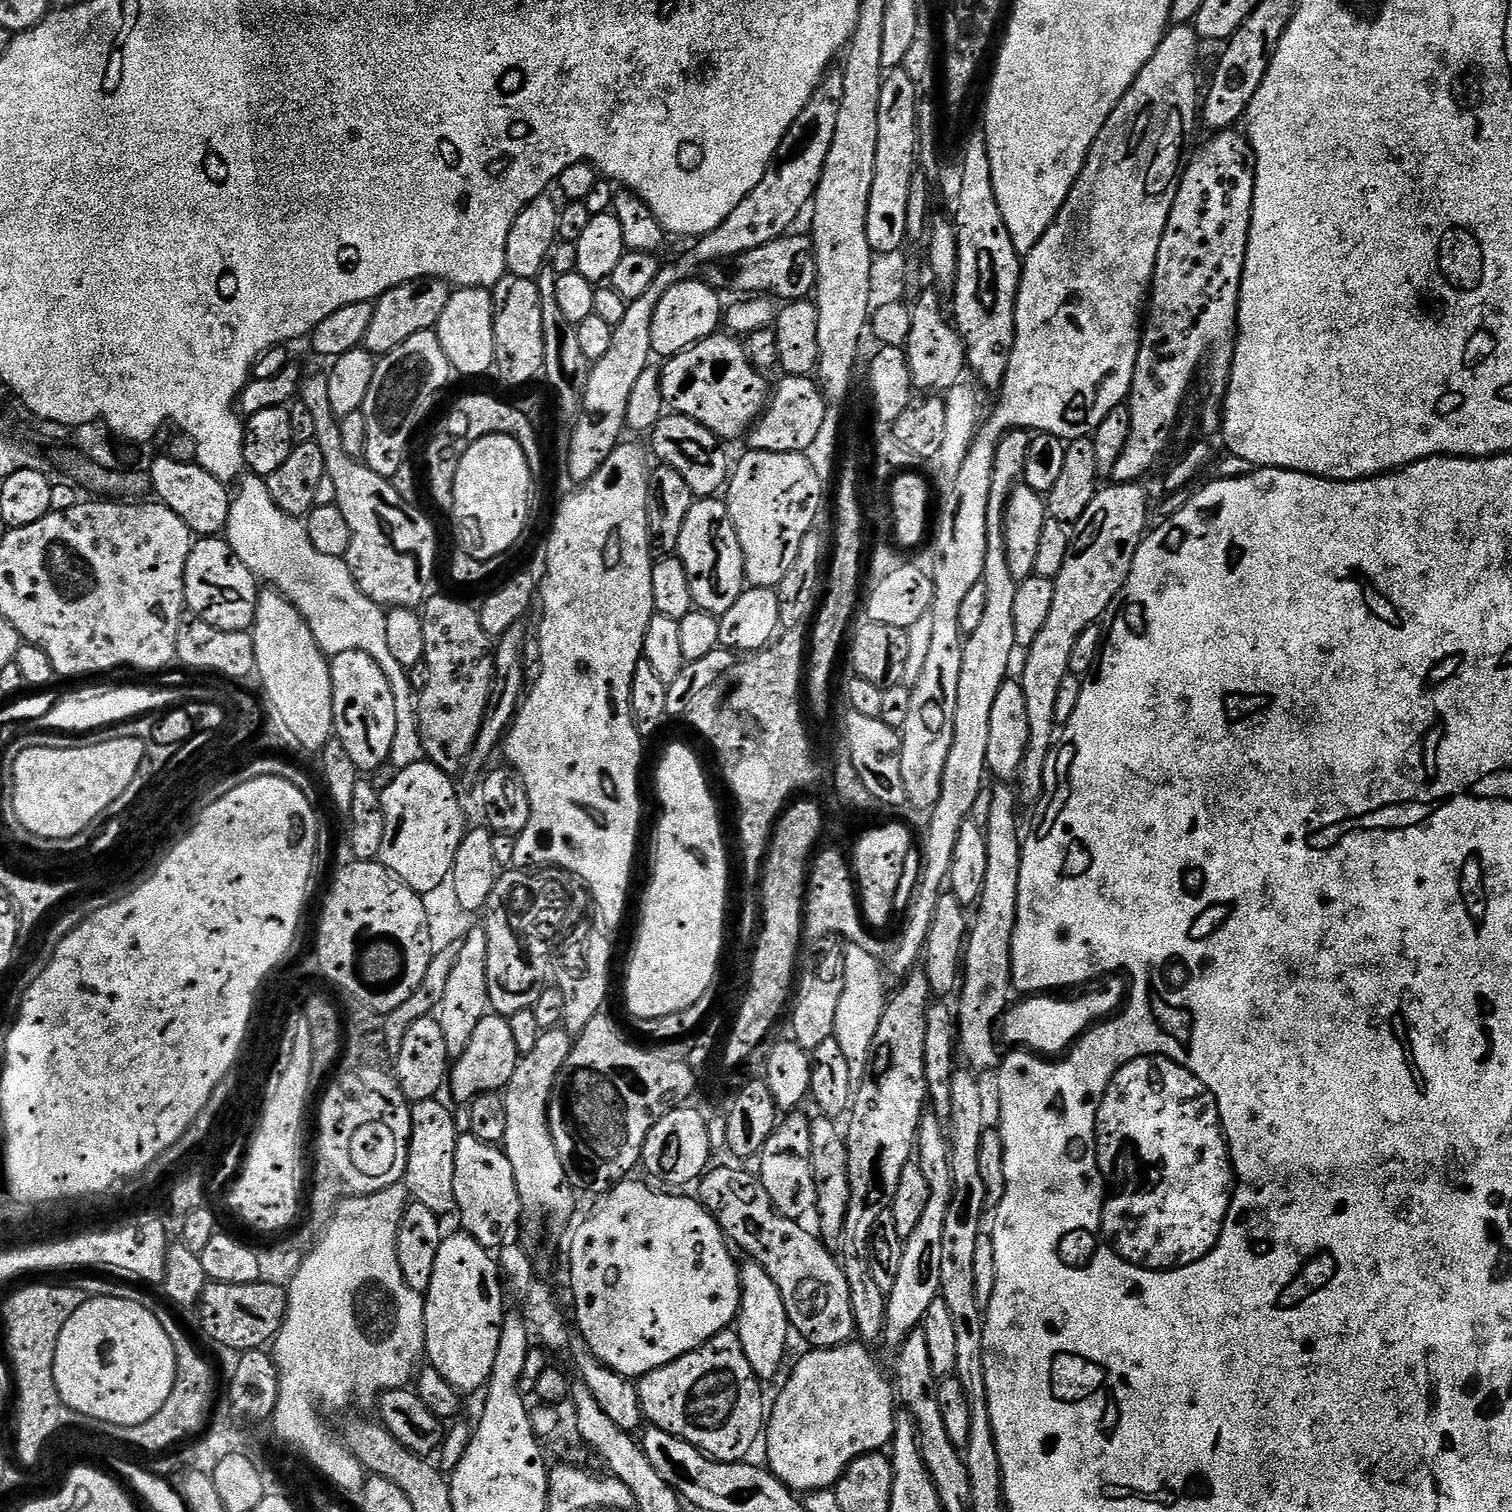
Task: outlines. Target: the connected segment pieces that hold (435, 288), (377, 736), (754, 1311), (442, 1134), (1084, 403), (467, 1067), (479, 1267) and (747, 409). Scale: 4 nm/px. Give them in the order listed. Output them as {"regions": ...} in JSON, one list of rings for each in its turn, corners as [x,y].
{"regions":[[[[411,280],[402,286],[394,286],[389,292],[383,292],[375,301],[374,318],[370,318],[370,330],[366,330],[363,347],[379,358],[390,354],[390,350],[398,350],[406,338],[433,331],[452,293],[453,289],[446,280]]],[[[343,652],[331,657],[332,670],[332,727],[335,739],[346,746],[346,754],[354,761],[354,766],[361,774],[370,774],[378,766],[388,763],[390,746],[394,742],[394,694],[384,671],[365,652]]],[[[748,1262],[748,1265],[745,1263],[741,1267],[740,1315],[736,1318],[734,1330],[740,1335],[746,1362],[750,1362],[750,1370],[754,1370],[757,1380],[767,1382],[774,1379],[784,1364],[784,1355],[788,1352],[790,1325],[782,1294],[778,1294],[778,1286],[774,1286],[770,1274],[766,1274],[766,1270],[758,1263]]],[[[440,1098],[417,1100],[411,1105],[412,1137],[408,1143],[408,1161],[402,1183],[415,1203],[427,1206],[437,1214],[452,1214],[456,1212],[454,1150],[458,1135],[454,1128],[453,1109],[442,1101]]],[[[1178,24],[1169,27],[1165,32],[1158,50],[1154,50],[1154,58],[1142,66],[1138,78],[1126,90],[1126,94],[1114,106],[1110,118],[1106,118],[1106,126],[1098,134],[1094,146],[1088,152],[1086,166],[1078,178],[1076,185],[1070,190],[1062,210],[1054,218],[1054,222],[1042,234],[1039,242],[1030,249],[1023,257],[1023,268],[1021,270],[1020,289],[1017,292],[1016,302],[1016,345],[1012,353],[1011,368],[1002,388],[998,392],[1000,401],[992,408],[992,413],[987,413],[986,419],[981,423],[976,436],[972,439],[970,450],[966,454],[966,460],[962,462],[962,468],[958,474],[951,477],[950,484],[952,489],[948,492],[948,497],[944,500],[944,505],[940,508],[940,521],[936,524],[936,537],[932,540],[932,568],[930,575],[934,586],[934,598],[930,613],[934,618],[934,627],[931,635],[930,650],[927,652],[926,662],[923,663],[922,674],[912,688],[910,698],[910,714],[906,717],[906,722],[901,735],[901,764],[902,764],[902,785],[905,786],[907,803],[916,808],[930,810],[938,802],[940,797],[940,787],[942,786],[942,774],[946,770],[946,758],[950,754],[950,746],[954,742],[954,710],[958,710],[958,677],[962,674],[962,650],[966,633],[959,626],[959,614],[962,602],[965,601],[966,594],[973,589],[974,584],[983,581],[984,567],[986,566],[986,550],[988,549],[988,503],[990,502],[990,486],[992,485],[992,471],[994,470],[994,454],[1000,444],[1000,439],[1007,432],[1017,430],[1031,430],[1033,433],[1049,432],[1054,434],[1062,441],[1077,440],[1083,436],[1091,437],[1096,431],[1096,427],[1114,410],[1114,406],[1125,403],[1128,398],[1128,391],[1134,378],[1134,366],[1138,362],[1138,350],[1140,349],[1140,338],[1142,335],[1142,313],[1146,308],[1146,297],[1152,287],[1152,275],[1154,266],[1158,258],[1158,246],[1162,242],[1162,234],[1166,230],[1166,222],[1170,218],[1170,206],[1174,206],[1176,189],[1180,186],[1182,175],[1182,161],[1184,156],[1184,143],[1188,140],[1188,135],[1198,128],[1198,105],[1202,100],[1202,84],[1196,81],[1196,59],[1200,56],[1202,41],[1192,24]]],[[[489,1014],[478,1022],[478,1030],[474,1030],[474,1038],[470,1038],[470,1046],[461,1056],[455,1057],[450,1068],[450,1088],[452,1084],[453,1101],[471,1102],[486,1092],[499,1093],[507,1088],[510,1078],[514,1078],[516,1063],[522,1053],[514,1042],[514,1030],[511,1019]]],[[[456,1230],[453,1236],[452,1233],[445,1235],[442,1246],[438,1246],[438,1259],[434,1261],[434,1278],[430,1278],[430,1286],[424,1296],[424,1350],[427,1363],[431,1365],[431,1367],[436,1368],[438,1374],[442,1374],[442,1378],[446,1378],[446,1382],[450,1382],[450,1386],[454,1386],[457,1392],[461,1394],[476,1391],[479,1393],[481,1389],[487,1385],[488,1379],[492,1377],[494,1358],[498,1358],[498,1338],[502,1334],[504,1314],[506,1311],[504,1292],[506,1293],[506,1288],[502,1283],[502,1273],[497,1261],[494,1259],[493,1253],[489,1251],[489,1249],[483,1248],[473,1236],[469,1236],[468,1233],[463,1230]]],[[[713,334],[676,356],[663,361],[660,374],[662,398],[673,413],[694,418],[721,441],[736,440],[745,435],[760,419],[770,395],[765,373],[755,368],[743,343],[732,334]]]]}

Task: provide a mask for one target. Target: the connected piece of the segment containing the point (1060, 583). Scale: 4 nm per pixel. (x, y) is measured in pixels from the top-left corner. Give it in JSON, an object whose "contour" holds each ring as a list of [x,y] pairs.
{"contour":[[[1112,482],[1109,485],[1109,488],[1101,487],[1097,491],[1090,506],[1086,506],[1086,514],[1082,514],[1082,518],[1078,518],[1071,529],[1066,562],[1062,562],[1062,570],[1054,577],[1056,589],[1050,614],[1042,625],[1038,638],[1034,638],[1034,642],[1026,649],[1025,656],[1028,657],[1024,660],[1024,673],[1018,676],[1018,683],[1026,694],[1026,714],[1030,722],[1030,738],[1018,773],[1018,781],[1020,780],[1018,792],[1023,799],[1024,796],[1028,800],[1041,799],[1044,796],[1044,774],[1048,770],[1050,757],[1054,752],[1054,737],[1058,732],[1058,725],[1054,718],[1054,702],[1058,702],[1058,690],[1062,687],[1062,678],[1070,675],[1068,667],[1070,654],[1074,651],[1074,642],[1078,642],[1078,634],[1082,634],[1086,626],[1097,623],[1107,613],[1109,606],[1116,601],[1120,587],[1123,586],[1124,580],[1132,569],[1134,554],[1149,527],[1148,492],[1143,488],[1145,485],[1140,482],[1131,484]]]}

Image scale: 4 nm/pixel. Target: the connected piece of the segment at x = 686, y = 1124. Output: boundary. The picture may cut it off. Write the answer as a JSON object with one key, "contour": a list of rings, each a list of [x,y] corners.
{"contour":[[[677,1106],[665,1114],[650,1130],[644,1143],[642,1168],[668,1184],[688,1184],[699,1181],[714,1156],[707,1136],[706,1116],[689,1106]]]}

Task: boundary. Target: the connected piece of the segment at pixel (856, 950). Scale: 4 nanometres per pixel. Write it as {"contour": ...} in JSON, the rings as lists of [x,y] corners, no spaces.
{"contour":[[[857,944],[845,945],[842,999],[835,1011],[833,1036],[842,1048],[842,1054],[850,1067],[850,1086],[859,1088],[868,1069],[874,1031],[878,1028],[884,1005],[887,1003],[888,989],[883,983],[879,959]]]}

